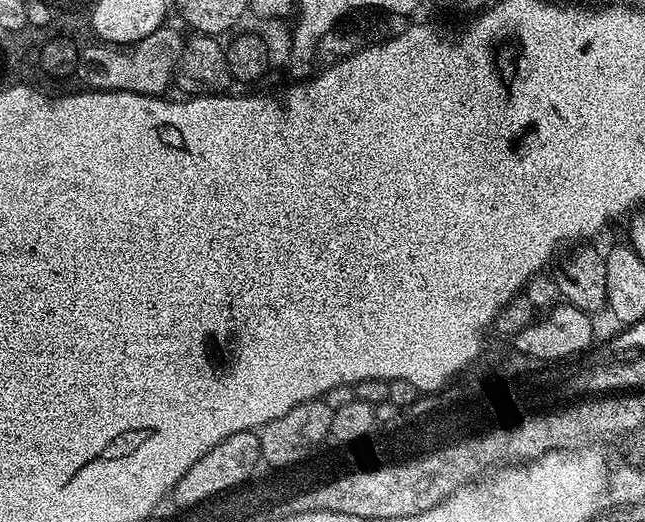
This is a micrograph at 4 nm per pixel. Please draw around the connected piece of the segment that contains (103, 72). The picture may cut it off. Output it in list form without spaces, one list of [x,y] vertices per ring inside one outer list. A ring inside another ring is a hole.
[[[162,26],[154,34],[146,34],[133,44],[115,44],[109,40],[99,39],[97,44],[85,49],[82,66],[87,73],[88,83],[100,85],[106,91],[121,92],[124,88],[133,88],[145,98],[156,98],[169,87],[173,87],[178,70],[178,58],[182,58],[185,37],[180,36],[176,28]]]

